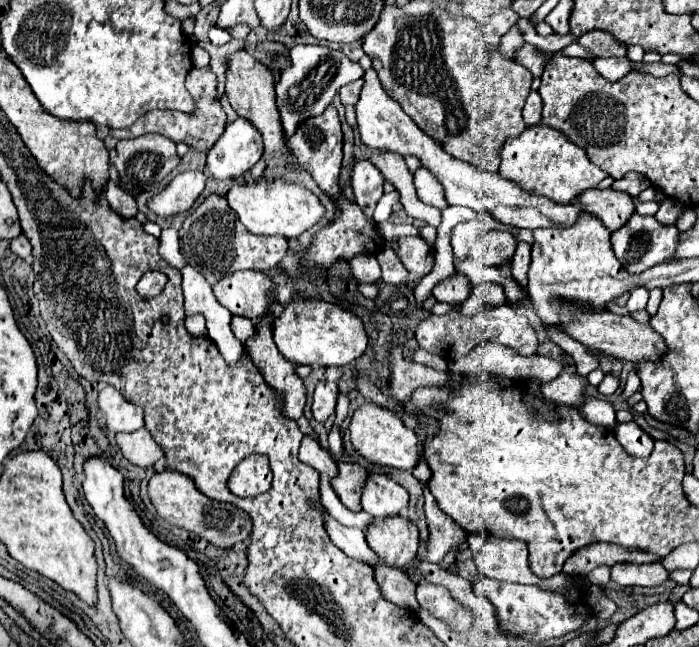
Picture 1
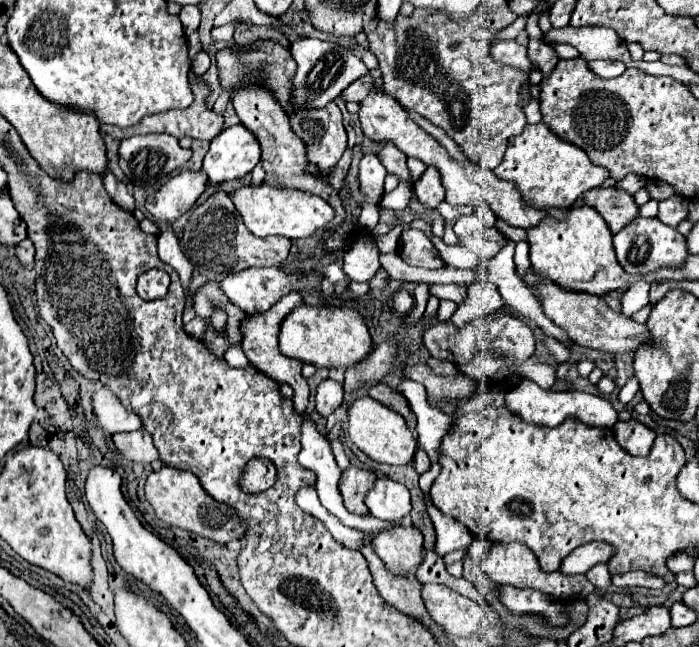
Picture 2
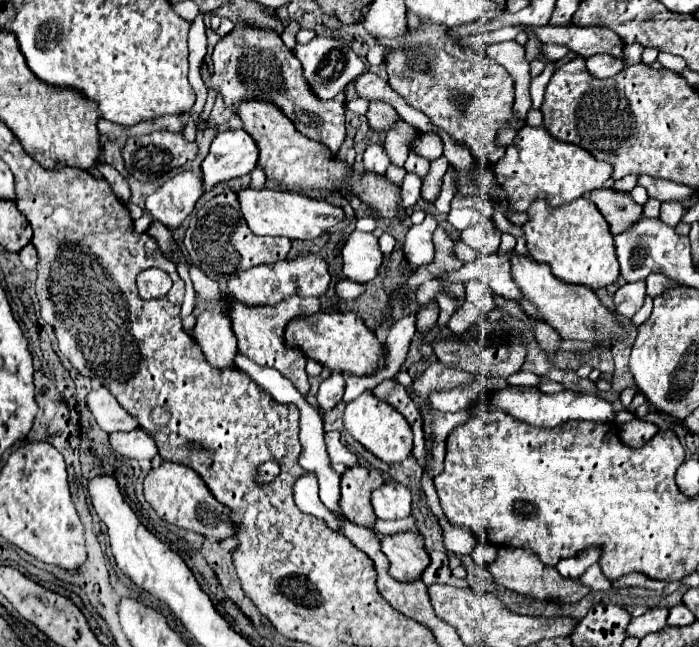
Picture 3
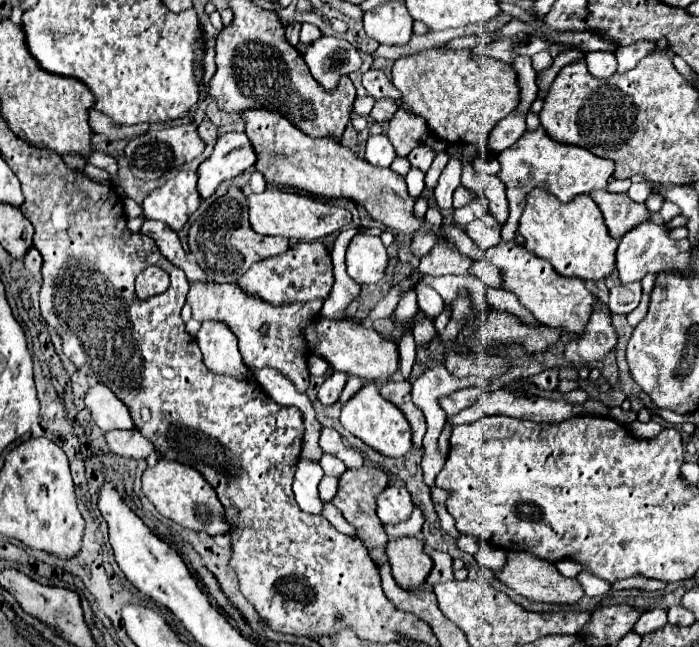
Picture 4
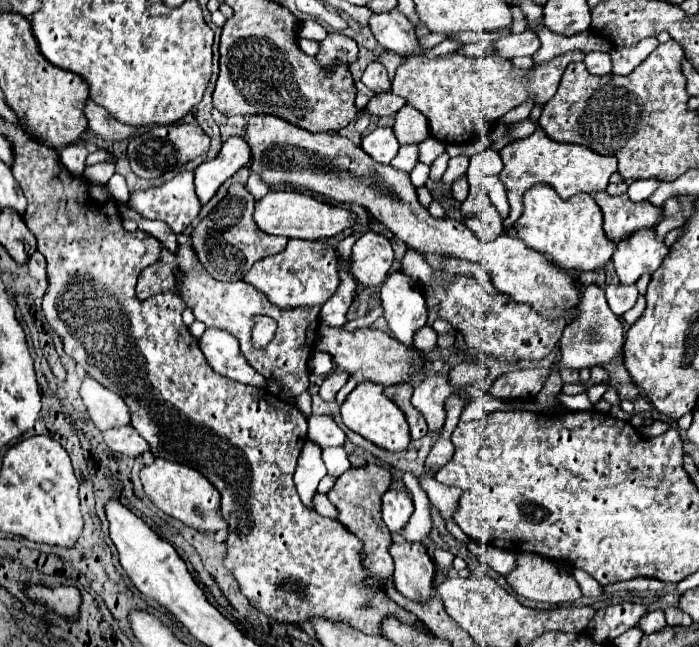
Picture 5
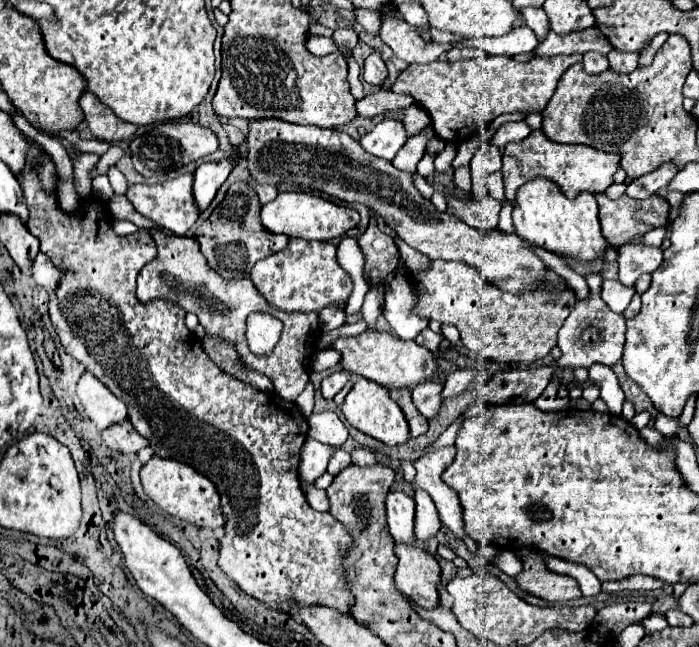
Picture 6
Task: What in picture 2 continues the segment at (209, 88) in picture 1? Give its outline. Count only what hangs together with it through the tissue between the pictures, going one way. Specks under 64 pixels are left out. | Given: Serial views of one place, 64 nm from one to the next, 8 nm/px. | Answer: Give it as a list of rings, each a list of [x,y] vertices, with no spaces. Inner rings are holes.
[[[192,76],[192,79],[189,79],[189,84],[195,97],[190,108],[186,108],[186,110],[168,110],[168,112],[146,116],[144,120],[140,120],[140,124],[128,128],[128,130],[122,130],[122,128],[116,128],[116,126],[102,126],[102,132],[110,134],[112,138],[118,138],[118,140],[128,138],[128,136],[136,136],[136,134],[150,134],[150,132],[164,132],[164,134],[170,134],[174,138],[190,136],[192,140],[208,140],[208,142],[214,140],[214,136],[218,136],[224,128],[224,116],[220,116],[214,110],[206,108],[206,98],[210,96],[210,86],[206,84],[206,80],[202,76]]]

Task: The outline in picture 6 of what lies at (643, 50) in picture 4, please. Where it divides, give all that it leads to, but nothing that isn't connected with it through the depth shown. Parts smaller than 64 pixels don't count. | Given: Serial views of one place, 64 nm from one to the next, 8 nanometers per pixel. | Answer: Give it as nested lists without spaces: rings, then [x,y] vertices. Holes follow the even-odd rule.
[[[610,50],[608,60],[610,60],[610,68],[624,74],[624,72],[632,72],[638,66],[638,58],[640,58],[642,50],[636,52],[620,52],[620,50]]]

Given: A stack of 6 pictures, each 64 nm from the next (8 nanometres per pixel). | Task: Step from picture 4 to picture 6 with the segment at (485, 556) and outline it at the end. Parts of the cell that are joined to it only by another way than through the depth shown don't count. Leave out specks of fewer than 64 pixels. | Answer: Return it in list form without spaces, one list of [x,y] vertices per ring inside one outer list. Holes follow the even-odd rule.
[[[500,550],[500,554],[492,560],[492,564],[498,570],[502,570],[504,574],[508,574],[508,576],[516,576],[520,572],[520,568],[522,568],[520,558],[512,550]]]

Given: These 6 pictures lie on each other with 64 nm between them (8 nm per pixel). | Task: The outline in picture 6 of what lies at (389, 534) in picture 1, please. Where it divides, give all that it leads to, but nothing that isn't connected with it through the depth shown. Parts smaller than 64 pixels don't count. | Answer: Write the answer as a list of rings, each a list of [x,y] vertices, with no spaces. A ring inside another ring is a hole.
[[[396,544],[394,554],[398,556],[396,588],[418,606],[436,608],[436,584],[440,578],[440,566],[436,558],[414,544]]]

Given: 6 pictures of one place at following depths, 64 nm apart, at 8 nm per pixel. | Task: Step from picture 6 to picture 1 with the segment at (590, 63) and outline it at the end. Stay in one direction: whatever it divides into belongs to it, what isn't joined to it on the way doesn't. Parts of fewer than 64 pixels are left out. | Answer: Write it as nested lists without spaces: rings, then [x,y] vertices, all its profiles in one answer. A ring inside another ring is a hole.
[[[600,58],[594,60],[594,68],[610,82],[618,82],[632,70],[632,62],[628,58]]]

